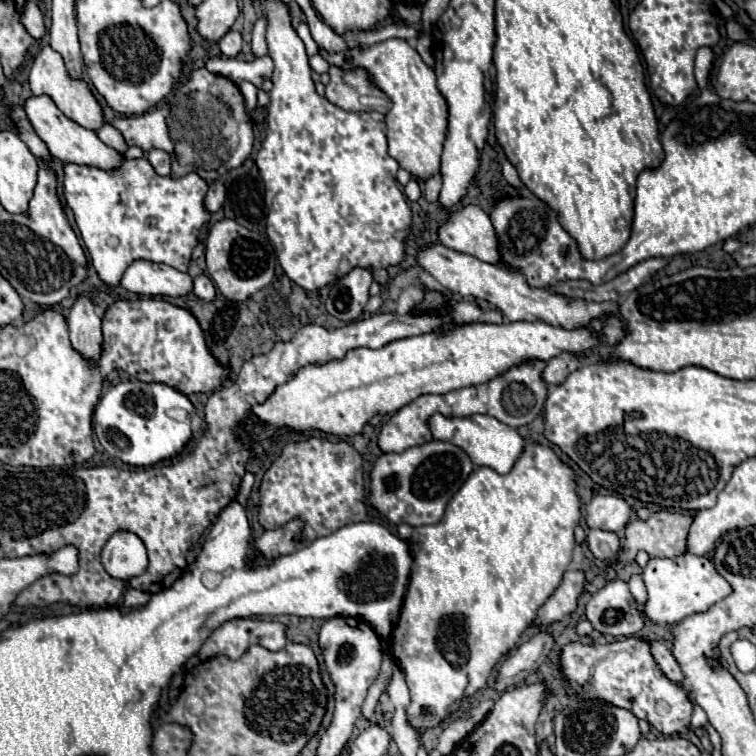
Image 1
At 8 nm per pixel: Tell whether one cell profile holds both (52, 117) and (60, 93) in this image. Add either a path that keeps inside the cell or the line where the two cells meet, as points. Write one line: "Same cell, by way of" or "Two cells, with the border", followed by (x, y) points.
Two cells, with the border (32, 96), (40, 97), (41, 95), (46, 95), (50, 97), (65, 117), (75, 121), (81, 127), (97, 132)

